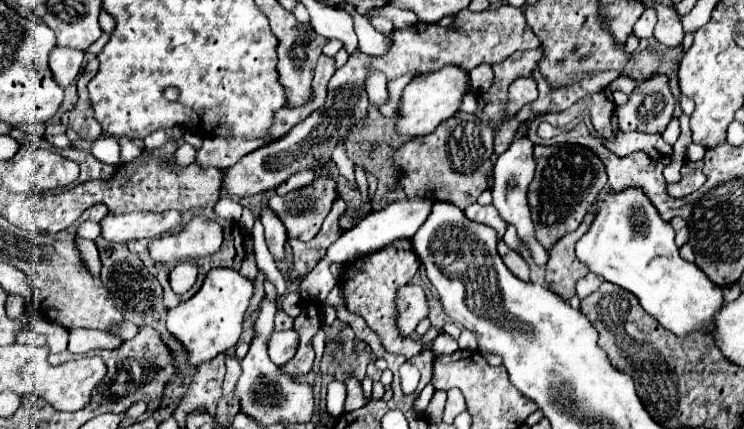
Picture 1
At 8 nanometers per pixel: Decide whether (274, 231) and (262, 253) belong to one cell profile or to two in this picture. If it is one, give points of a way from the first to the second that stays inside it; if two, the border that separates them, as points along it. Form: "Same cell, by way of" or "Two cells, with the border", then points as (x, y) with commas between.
Two cells, with the border (259, 216), (260, 220), (262, 221), (262, 224), (264, 225), (264, 234), (267, 247), (269, 248), (271, 255), (273, 255), (273, 257), (276, 260)

